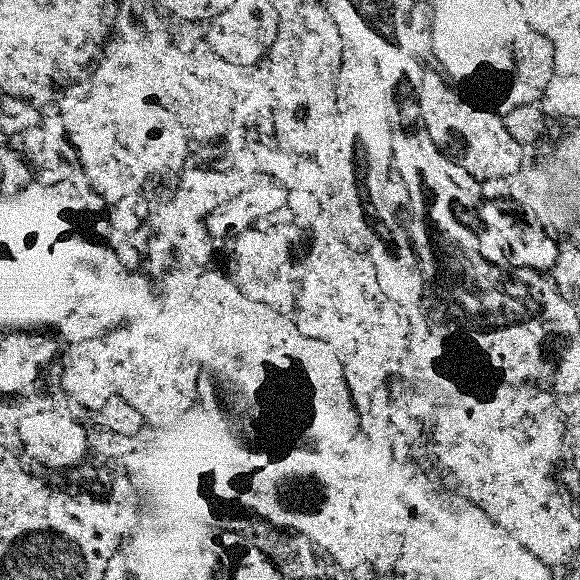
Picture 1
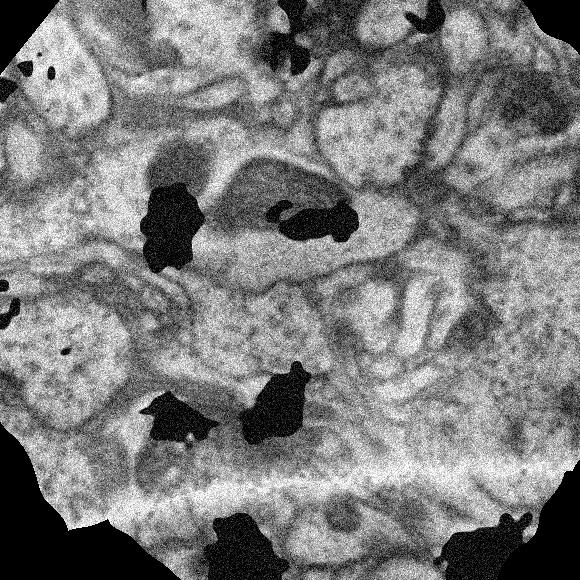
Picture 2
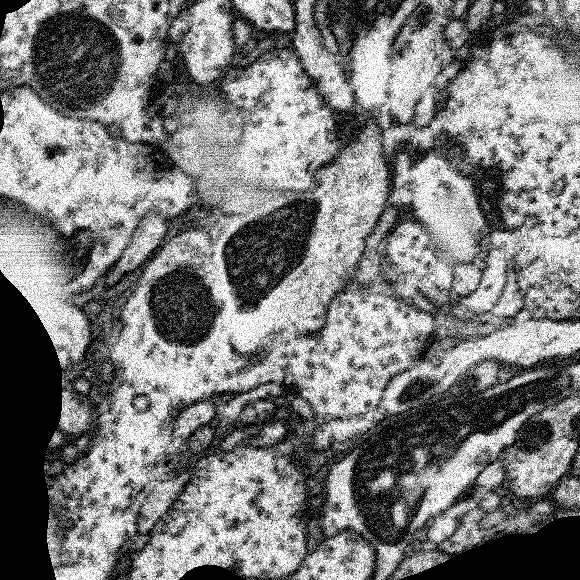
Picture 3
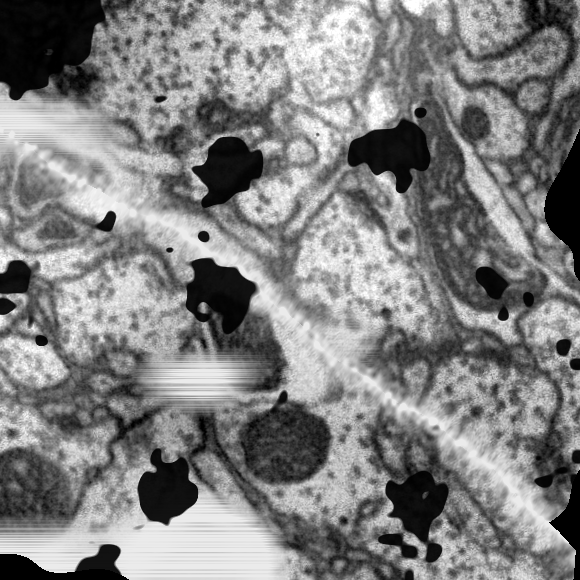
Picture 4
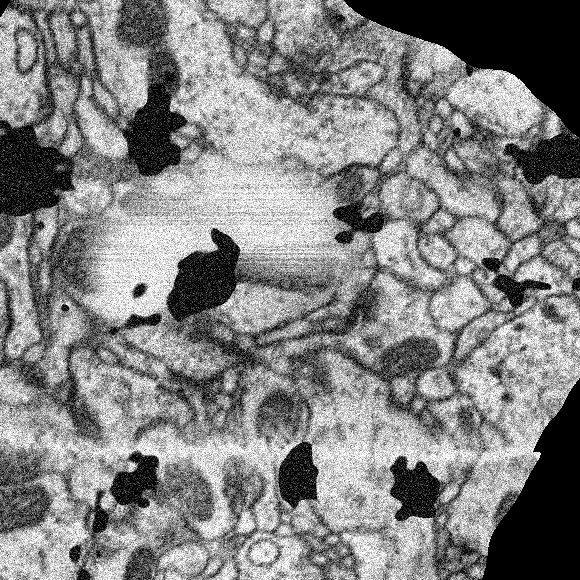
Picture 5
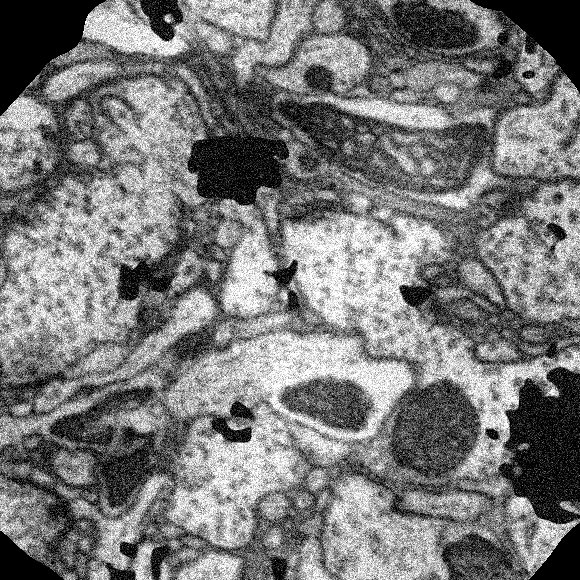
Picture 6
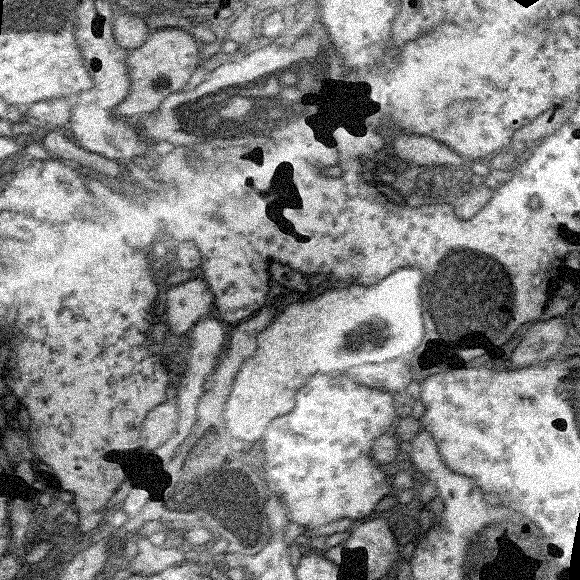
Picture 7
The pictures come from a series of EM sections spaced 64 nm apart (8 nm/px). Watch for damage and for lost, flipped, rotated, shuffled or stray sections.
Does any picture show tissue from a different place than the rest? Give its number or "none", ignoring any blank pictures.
5

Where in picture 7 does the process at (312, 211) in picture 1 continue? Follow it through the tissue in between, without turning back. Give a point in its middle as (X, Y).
(188, 254)

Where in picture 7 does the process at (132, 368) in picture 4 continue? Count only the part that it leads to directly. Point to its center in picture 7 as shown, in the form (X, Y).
(385, 449)

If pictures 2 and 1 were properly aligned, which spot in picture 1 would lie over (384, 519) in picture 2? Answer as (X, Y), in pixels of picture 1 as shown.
(429, 114)

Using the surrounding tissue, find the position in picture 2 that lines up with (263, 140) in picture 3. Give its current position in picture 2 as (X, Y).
(358, 121)

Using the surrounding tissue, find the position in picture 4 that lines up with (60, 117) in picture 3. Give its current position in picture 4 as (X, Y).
(73, 524)

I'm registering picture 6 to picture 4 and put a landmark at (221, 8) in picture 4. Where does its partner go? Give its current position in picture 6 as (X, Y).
(69, 204)

